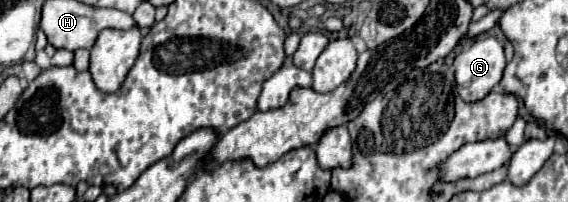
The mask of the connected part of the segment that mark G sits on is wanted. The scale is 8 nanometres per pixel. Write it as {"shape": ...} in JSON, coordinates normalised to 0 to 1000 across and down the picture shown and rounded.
{"shape":[[[840,183],[822,243],[805,262],[798,327],[801,332],[801,391],[805,391],[808,480],[815,500],[822,500],[822,510],[847,500],[882,401],[882,371],[886,371],[886,342],[889,342],[886,223],[871,183]]]}

